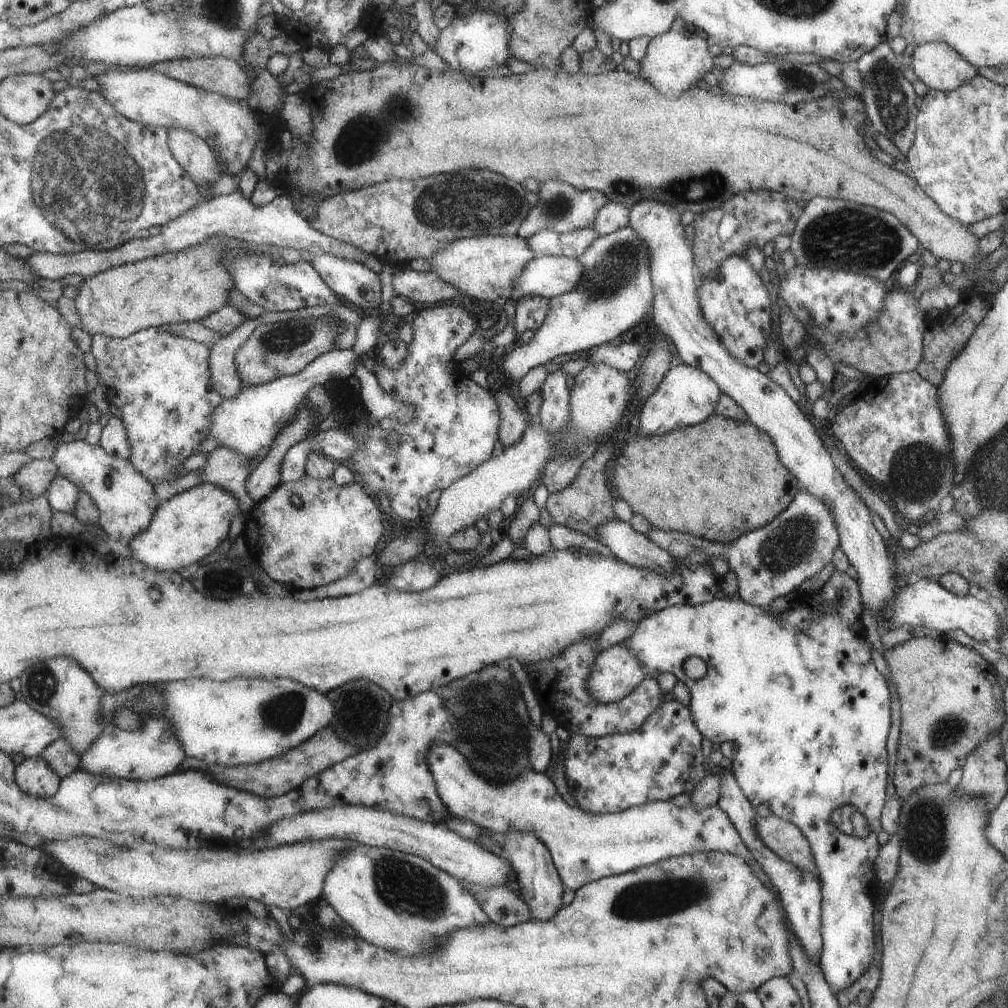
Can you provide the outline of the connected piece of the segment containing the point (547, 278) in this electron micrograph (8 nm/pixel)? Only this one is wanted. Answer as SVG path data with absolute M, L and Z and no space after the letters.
M563 255L535 256L535 258L529 259L523 265L520 273L513 280L512 294L509 299L516 304L516 300L519 297L527 295L537 295L546 299L556 297L575 287L583 272L584 270L581 268L580 263L577 262L576 257L566 257Z

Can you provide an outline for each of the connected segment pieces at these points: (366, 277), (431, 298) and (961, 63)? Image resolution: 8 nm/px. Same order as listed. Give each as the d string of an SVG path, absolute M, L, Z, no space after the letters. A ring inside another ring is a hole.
M323 253L311 258L311 264L343 300L364 310L381 308L384 303L380 273L369 270L363 263Z
M408 265L394 273L393 284L397 295L405 295L421 304L457 302L463 297L456 286L445 282L437 273L416 271Z
M944 42L921 43L905 61L928 89L949 92L977 76L977 68Z

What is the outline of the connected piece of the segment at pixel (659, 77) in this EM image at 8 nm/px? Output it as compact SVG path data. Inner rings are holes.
M686 24L677 26L677 30L657 35L648 42L647 52L638 62L640 67L637 76L650 82L661 94L669 94L669 98L679 96L691 86L695 87L695 82L703 78L703 74L713 66L705 41Z

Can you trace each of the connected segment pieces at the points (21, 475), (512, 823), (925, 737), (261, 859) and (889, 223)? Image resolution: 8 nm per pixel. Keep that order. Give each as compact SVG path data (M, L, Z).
M37 459L23 465L13 477L21 487L21 500L26 501L45 494L58 476L61 474L55 461Z
M433 745L428 756L428 763L436 780L439 794L443 802L449 806L449 810L455 816L461 816L465 820L471 820L478 827L491 832L492 835L501 836L508 831L525 831L533 833L552 854L553 862L559 871L560 878L564 881L566 890L574 892L580 886L597 879L618 875L625 871L636 869L640 866L650 865L654 862L676 857L687 853L719 851L744 858L752 871L764 882L766 887L777 896L776 889L770 883L764 870L753 860L750 850L741 840L736 827L716 804L708 808L697 809L693 805L677 807L669 800L651 801L642 805L630 806L622 811L614 813L588 813L581 809L571 808L559 797L555 785L545 773L536 773L533 769L527 770L516 780L509 781L507 785L494 785L488 783L482 775L477 776L469 762L462 754L457 752L453 745Z
M911 637L901 644L884 649L882 657L890 670L890 675L896 689L896 699L899 702L900 731L898 734L896 765L891 787L894 796L899 798L899 800L903 800L923 785L932 785L946 781L951 770L955 770L955 768L961 769L964 765L963 762L967 760L968 754L971 753L977 745L980 745L989 735L999 732L1001 724L1003 724L1003 721L1006 719L1006 714L1003 710L1002 688L998 685L997 674L993 670L992 664L988 663L971 647L947 638Z
M71 837L62 841L44 841L45 850L57 857L77 878L94 882L97 887L111 889L131 898L151 898L159 895L191 899L198 903L224 905L229 898L245 896L265 906L277 906L287 913L303 904L316 901L322 896L329 871L335 866L340 855L350 847L361 845L351 839L328 838L323 840L305 839L291 844L266 849L221 849L216 847L200 849L170 849L147 840L131 847L98 839L97 837Z
M822 196L811 197L802 205L788 247L797 265L861 273L885 283L891 272L917 248L916 235L911 236L908 227L888 212Z

